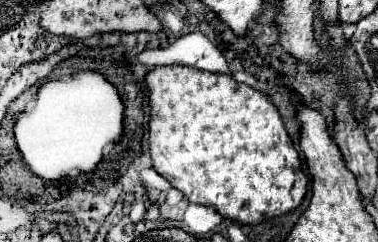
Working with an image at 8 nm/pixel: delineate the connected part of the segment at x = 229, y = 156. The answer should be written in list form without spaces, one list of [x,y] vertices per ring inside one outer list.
[[[176,64],[176,66],[156,66],[146,74],[144,80],[146,80],[146,88],[150,92],[150,124],[148,124],[150,136],[148,136],[148,144],[150,144],[152,168],[160,176],[164,176],[172,184],[172,188],[180,190],[188,202],[210,206],[218,214],[222,214],[226,218],[232,218],[238,224],[258,224],[258,222],[262,222],[266,218],[282,216],[282,214],[286,214],[286,212],[300,206],[300,202],[306,196],[308,178],[302,172],[300,156],[294,150],[294,146],[292,146],[292,142],[290,142],[290,138],[288,138],[288,134],[284,130],[284,124],[280,120],[280,114],[278,114],[276,106],[268,100],[268,96],[264,92],[254,90],[254,88],[242,84],[242,82],[236,82],[230,74],[212,74],[212,72],[204,72],[204,70],[190,68],[190,66],[180,66],[180,64]]]

